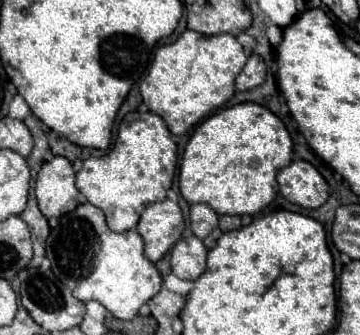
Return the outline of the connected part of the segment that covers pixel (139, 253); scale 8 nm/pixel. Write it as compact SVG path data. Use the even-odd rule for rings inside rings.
M82 203L78 205L72 213L62 215L58 219L58 227L52 233L54 245L48 247L48 259L52 261L52 271L54 275L70 287L72 295L80 301L98 301L102 303L114 317L118 319L132 319L139 314L140 308L148 299L152 299L160 289L162 289L162 277L152 261L146 259L144 255L144 243L142 237L138 235L136 229L124 231L124 233L114 233L104 221L104 213L94 207L92 203Z

